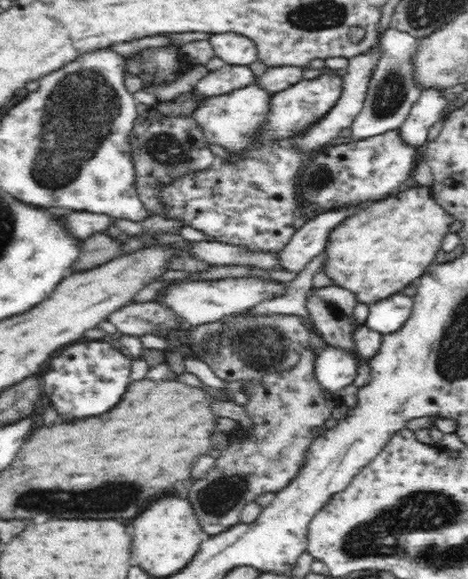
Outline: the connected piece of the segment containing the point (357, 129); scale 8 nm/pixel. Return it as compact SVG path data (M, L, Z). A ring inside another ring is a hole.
M388 27L379 35L380 56L373 68L362 110L351 124L354 140L364 140L388 130L396 130L404 124L423 88L414 79L413 59L419 48L419 39L408 32Z

